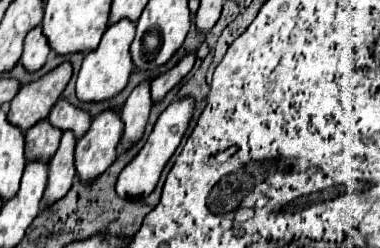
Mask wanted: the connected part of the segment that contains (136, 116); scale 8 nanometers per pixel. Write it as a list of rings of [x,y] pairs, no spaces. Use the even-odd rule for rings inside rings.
[[[150,80],[140,82],[132,94],[128,96],[124,108],[122,108],[122,122],[124,122],[124,134],[122,134],[122,146],[128,148],[130,144],[138,142],[148,114],[152,108],[152,96],[150,96]]]

